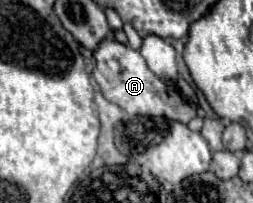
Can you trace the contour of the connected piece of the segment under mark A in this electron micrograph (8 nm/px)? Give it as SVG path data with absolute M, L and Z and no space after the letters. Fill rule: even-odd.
M104 37L94 55L94 71L92 77L100 85L102 95L122 107L128 115L148 115L148 117L168 117L180 123L188 123L196 111L188 105L188 101L178 93L176 87L168 87L160 81L146 65L144 57L134 51L130 45L118 43L114 37Z

